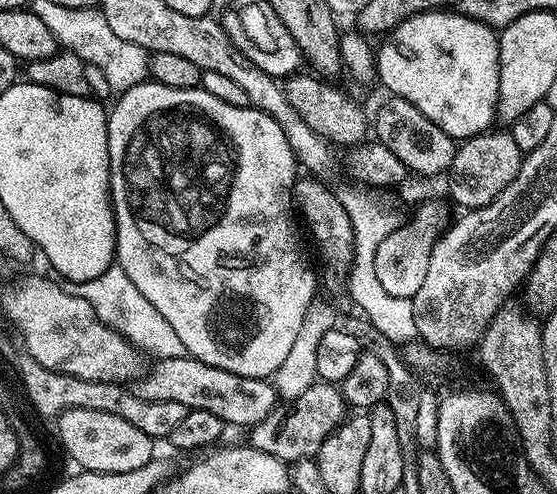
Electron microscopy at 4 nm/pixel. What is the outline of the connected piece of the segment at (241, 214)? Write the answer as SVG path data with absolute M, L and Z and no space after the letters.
M146 82L131 86L131 90L120 93L116 100L117 105L110 107L107 112L109 194L113 202L113 221L117 227L116 263L131 278L131 282L135 282L136 288L143 293L143 298L147 298L147 302L151 302L151 306L155 306L155 310L159 310L159 314L163 314L163 318L171 322L188 355L199 362L207 362L207 366L219 366L219 370L227 370L231 374L260 380L272 377L287 354L291 353L291 346L299 335L299 328L303 326L304 315L319 292L318 273L314 265L313 268L309 265L309 260L301 249L302 233L295 219L293 202L293 186L299 179L299 165L293 157L291 142L287 142L287 134L283 134L279 122L266 112L252 106L227 106L227 102L219 102L215 94L207 94L199 86L176 89L175 86Z

